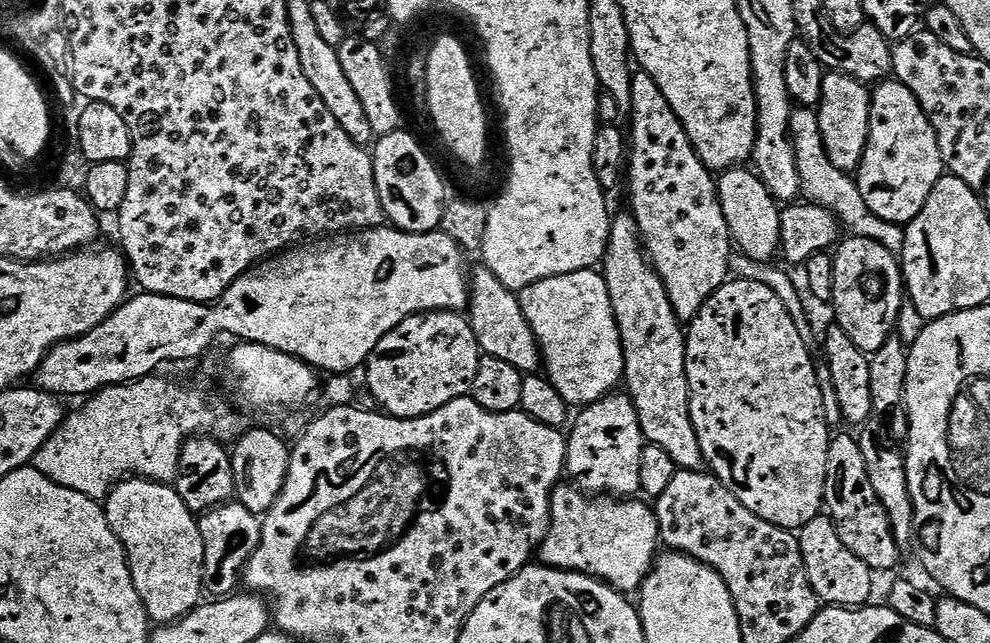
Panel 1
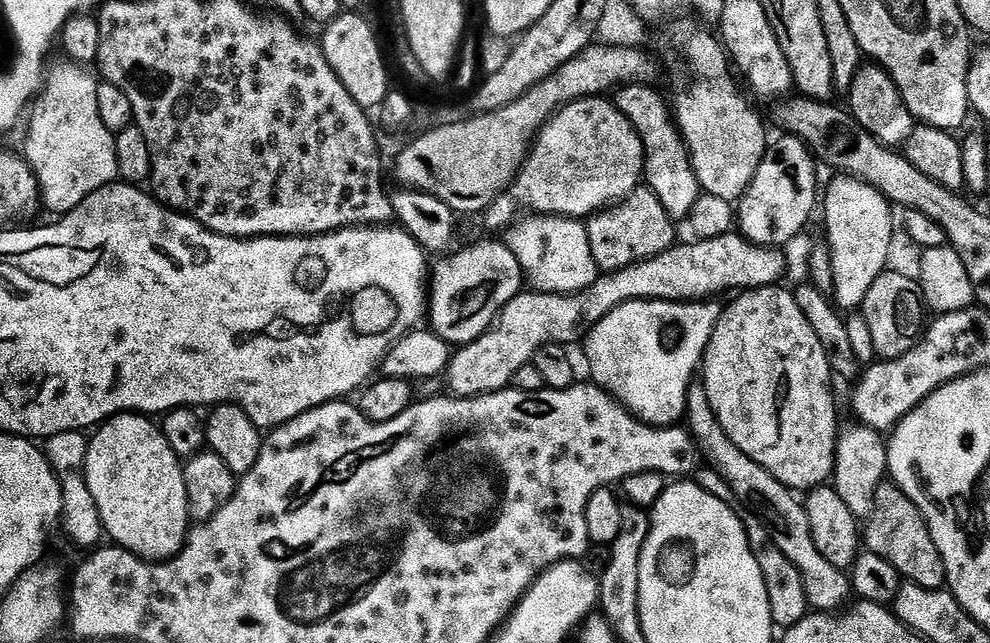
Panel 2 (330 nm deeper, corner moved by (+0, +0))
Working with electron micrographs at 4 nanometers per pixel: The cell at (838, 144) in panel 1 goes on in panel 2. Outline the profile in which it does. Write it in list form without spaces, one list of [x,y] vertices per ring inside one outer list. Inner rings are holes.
[[[836,174],[833,177],[828,184],[828,193],[825,196],[823,193],[822,196],[822,212],[824,208],[824,224],[828,227],[826,243],[828,249],[832,251],[834,300],[841,309],[856,310],[863,305],[870,286],[874,286],[874,282],[889,267],[888,255],[892,252],[892,211],[894,208],[882,193],[874,190],[874,186],[855,180],[853,176]]]

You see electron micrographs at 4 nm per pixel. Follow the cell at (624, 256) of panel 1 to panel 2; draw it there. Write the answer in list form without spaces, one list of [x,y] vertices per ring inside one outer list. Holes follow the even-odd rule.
[[[696,382],[688,389],[688,411],[686,413],[686,428],[690,433],[701,457],[706,459],[707,467],[724,479],[730,486],[733,497],[748,507],[751,515],[760,517],[764,528],[770,534],[772,545],[798,570],[804,580],[804,589],[808,599],[809,609],[818,612],[835,613],[849,603],[850,576],[847,571],[830,566],[822,554],[818,554],[818,546],[814,546],[814,538],[810,534],[810,518],[808,509],[803,503],[795,500],[793,489],[787,488],[774,474],[770,474],[754,458],[742,454],[734,442],[722,430],[714,410],[710,406],[710,398],[706,394],[703,383]]]

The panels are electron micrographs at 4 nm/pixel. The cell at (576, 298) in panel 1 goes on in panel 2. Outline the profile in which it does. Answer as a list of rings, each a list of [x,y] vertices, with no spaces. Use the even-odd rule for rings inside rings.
[[[631,300],[606,314],[589,330],[583,341],[591,383],[607,392],[636,419],[653,428],[676,426],[688,411],[688,389],[701,367],[704,352],[718,322],[721,305],[716,302],[677,302],[674,300]]]

